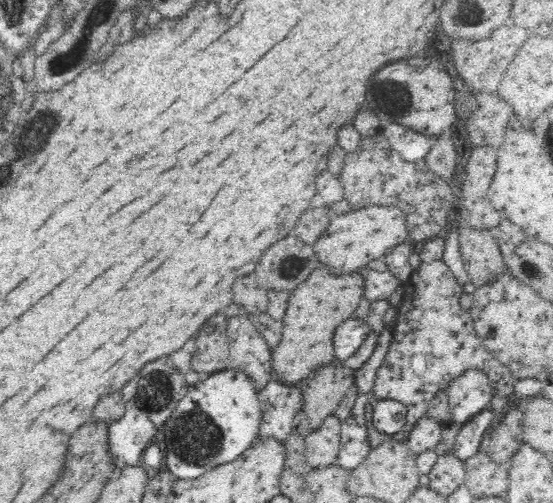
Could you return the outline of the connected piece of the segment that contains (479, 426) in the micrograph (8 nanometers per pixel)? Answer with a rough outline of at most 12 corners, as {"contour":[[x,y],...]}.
{"contour":[[483,408],[456,437],[451,454],[463,463],[479,453],[486,429],[496,416]]}

